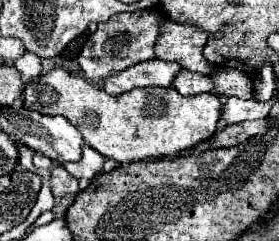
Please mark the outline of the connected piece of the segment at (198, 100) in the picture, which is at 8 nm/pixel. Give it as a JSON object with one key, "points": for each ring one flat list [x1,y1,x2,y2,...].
{"points":[[55,68,25,84,23,108,47,116,65,116,83,134,87,146,119,164,167,158,193,148,215,134,221,116,221,102,209,92,181,96,175,88,137,88,113,96,95,84,87,84,87,80,65,68]]}

